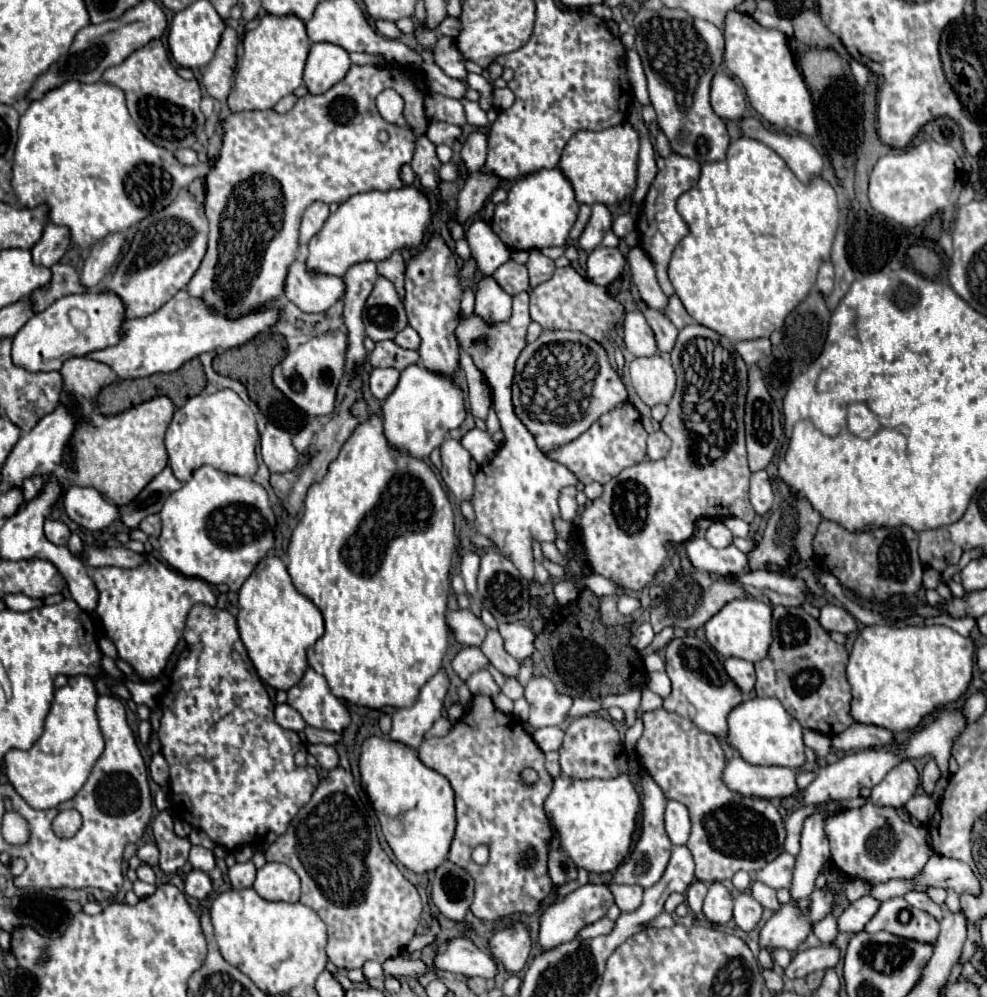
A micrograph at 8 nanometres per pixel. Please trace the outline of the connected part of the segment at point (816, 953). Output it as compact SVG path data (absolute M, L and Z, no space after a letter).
M833 945L799 951L793 957L793 961L789 963L789 967L785 967L785 977L797 979L797 977L805 977L805 975L819 971L819 969L835 967L837 959L839 959L839 951Z

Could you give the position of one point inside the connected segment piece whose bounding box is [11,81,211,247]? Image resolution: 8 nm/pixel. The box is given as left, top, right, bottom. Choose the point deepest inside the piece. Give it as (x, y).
(79, 151)

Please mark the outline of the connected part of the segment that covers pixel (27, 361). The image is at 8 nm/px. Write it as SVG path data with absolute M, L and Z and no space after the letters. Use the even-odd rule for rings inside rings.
M109 289L65 295L21 327L13 339L13 361L29 371L59 371L61 363L71 357L83 357L117 345L123 339L123 323L125 303ZM71 311L81 315L71 315Z

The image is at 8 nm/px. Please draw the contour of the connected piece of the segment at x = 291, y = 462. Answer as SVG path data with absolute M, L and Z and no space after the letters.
M273 423L261 435L261 457L271 473L285 473L297 465L297 451L291 445L291 435Z

